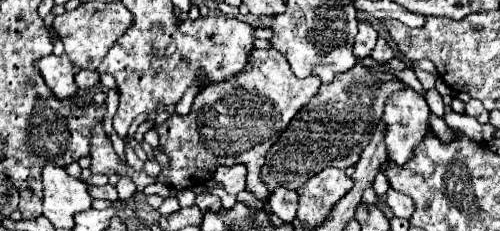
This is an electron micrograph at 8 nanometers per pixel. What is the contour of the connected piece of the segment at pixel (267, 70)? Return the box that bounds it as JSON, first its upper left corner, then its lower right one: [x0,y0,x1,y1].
[158,50,320,198]

